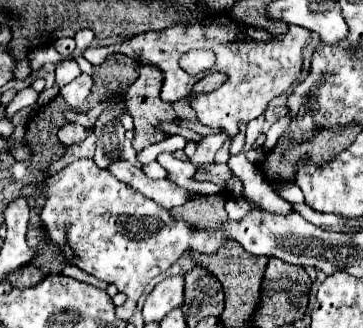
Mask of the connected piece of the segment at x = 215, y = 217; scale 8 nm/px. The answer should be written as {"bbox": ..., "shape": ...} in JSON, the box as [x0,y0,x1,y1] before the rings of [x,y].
{"bbox":[172,195,226,227],"shape":[[[196,195],[192,203],[184,203],[184,207],[172,209],[172,215],[184,219],[188,225],[196,227],[220,227],[226,219],[224,209],[226,197],[224,195]]]}

